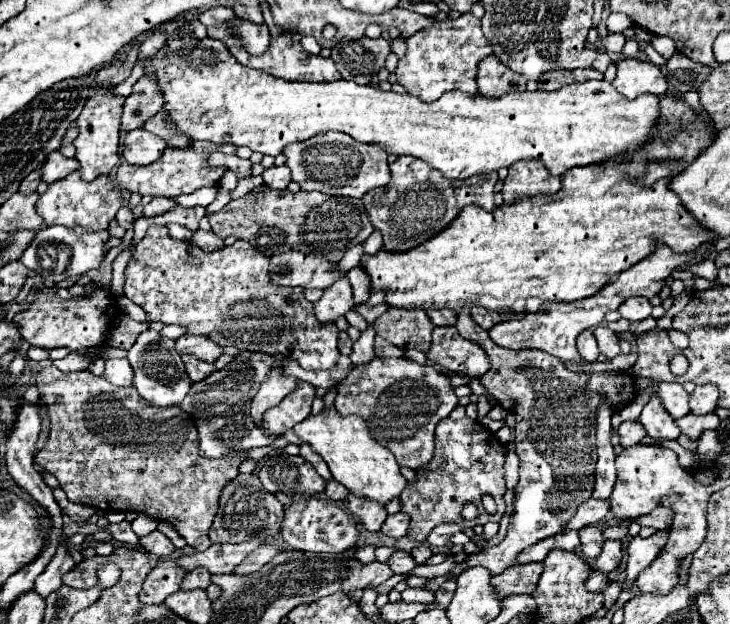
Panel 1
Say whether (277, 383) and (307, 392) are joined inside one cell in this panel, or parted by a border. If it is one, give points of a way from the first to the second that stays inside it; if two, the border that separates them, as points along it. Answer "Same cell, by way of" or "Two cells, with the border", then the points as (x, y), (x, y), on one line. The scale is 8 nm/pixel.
Two cells, with the border (261, 423), (267, 410), (274, 408), (281, 400), (285, 399), (285, 396), (293, 392), (298, 379)

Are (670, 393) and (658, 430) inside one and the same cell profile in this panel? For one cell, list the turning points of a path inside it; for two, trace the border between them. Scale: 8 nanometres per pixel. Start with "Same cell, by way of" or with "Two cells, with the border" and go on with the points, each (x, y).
Two cells, with the border (657, 392), (658, 395), (661, 397), (661, 402), (663, 403), (665, 410), (669, 412), (669, 414), (676, 421)

